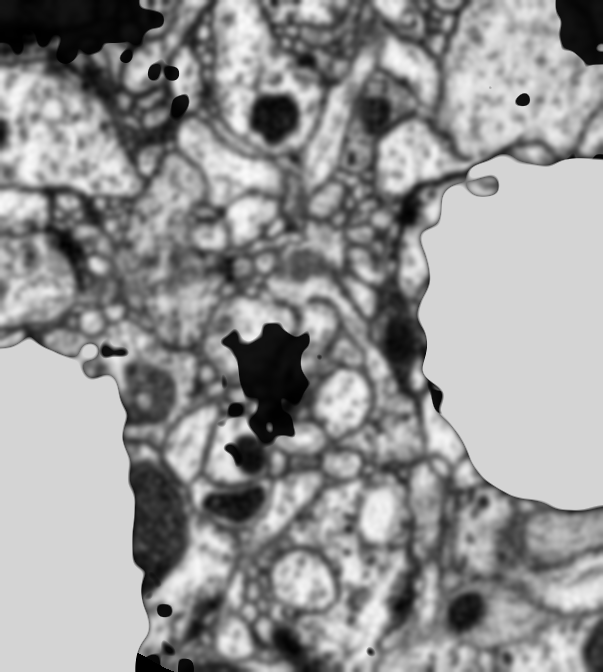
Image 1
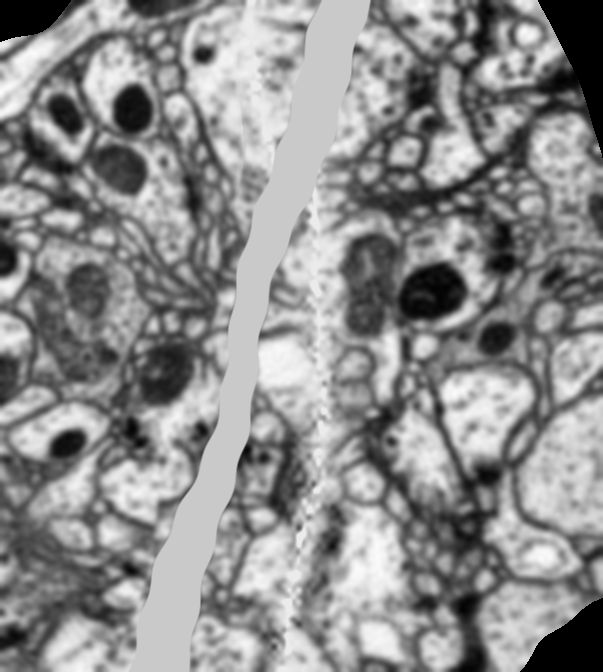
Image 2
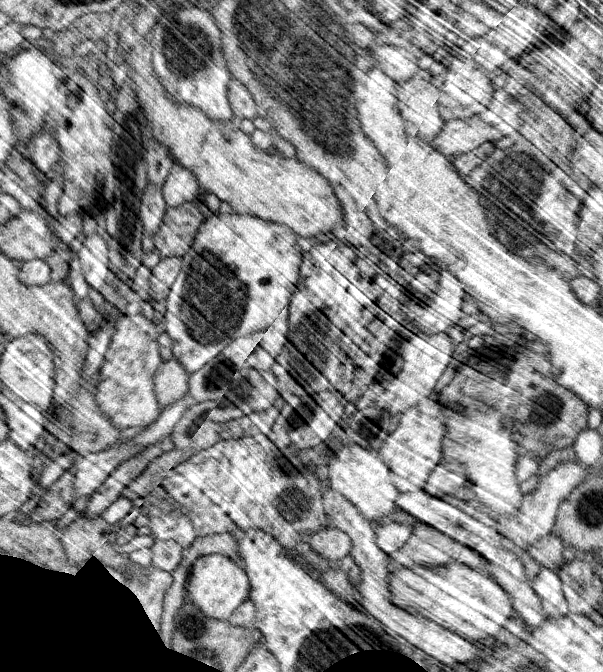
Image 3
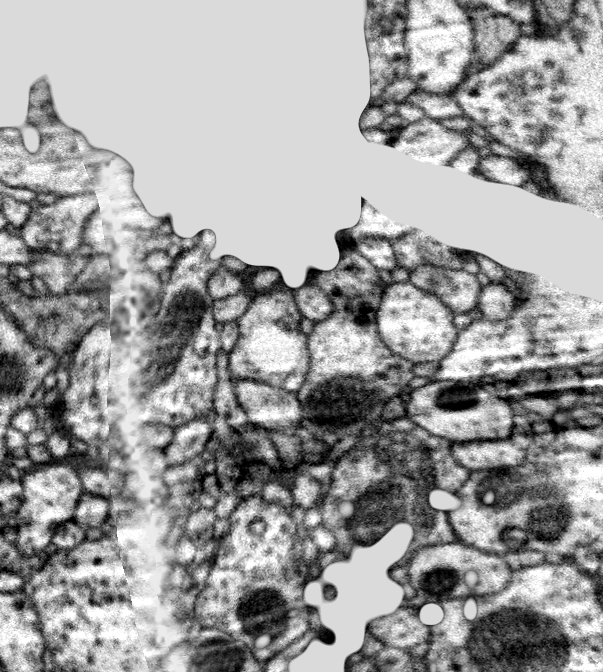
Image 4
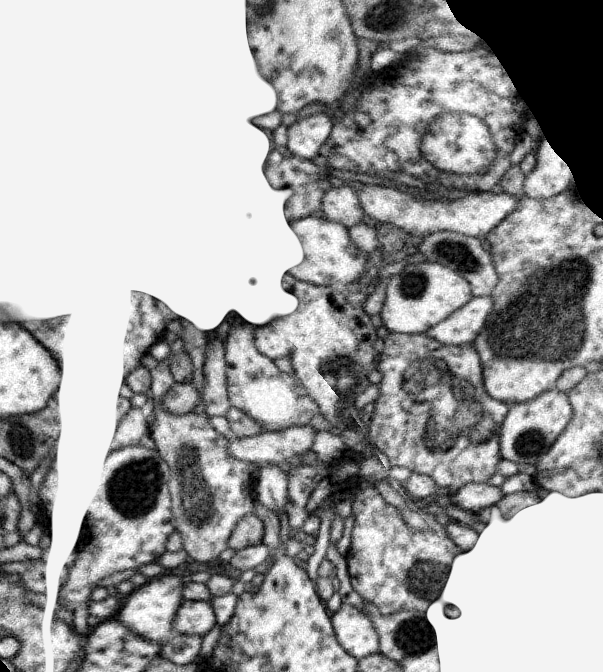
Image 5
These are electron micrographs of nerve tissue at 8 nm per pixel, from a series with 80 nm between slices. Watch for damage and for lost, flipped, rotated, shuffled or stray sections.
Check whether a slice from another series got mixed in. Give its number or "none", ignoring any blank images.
3

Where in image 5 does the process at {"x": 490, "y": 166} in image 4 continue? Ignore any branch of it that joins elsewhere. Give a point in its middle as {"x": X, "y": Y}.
{"x": 306, "y": 137}

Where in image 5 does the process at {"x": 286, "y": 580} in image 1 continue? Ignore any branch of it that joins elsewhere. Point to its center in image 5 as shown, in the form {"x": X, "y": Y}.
{"x": 457, "y": 144}

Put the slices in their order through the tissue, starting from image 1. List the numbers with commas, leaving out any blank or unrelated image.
1, 5, 2, 4

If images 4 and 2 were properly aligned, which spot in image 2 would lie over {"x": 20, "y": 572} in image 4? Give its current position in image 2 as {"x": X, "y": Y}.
{"x": 447, "y": 66}

